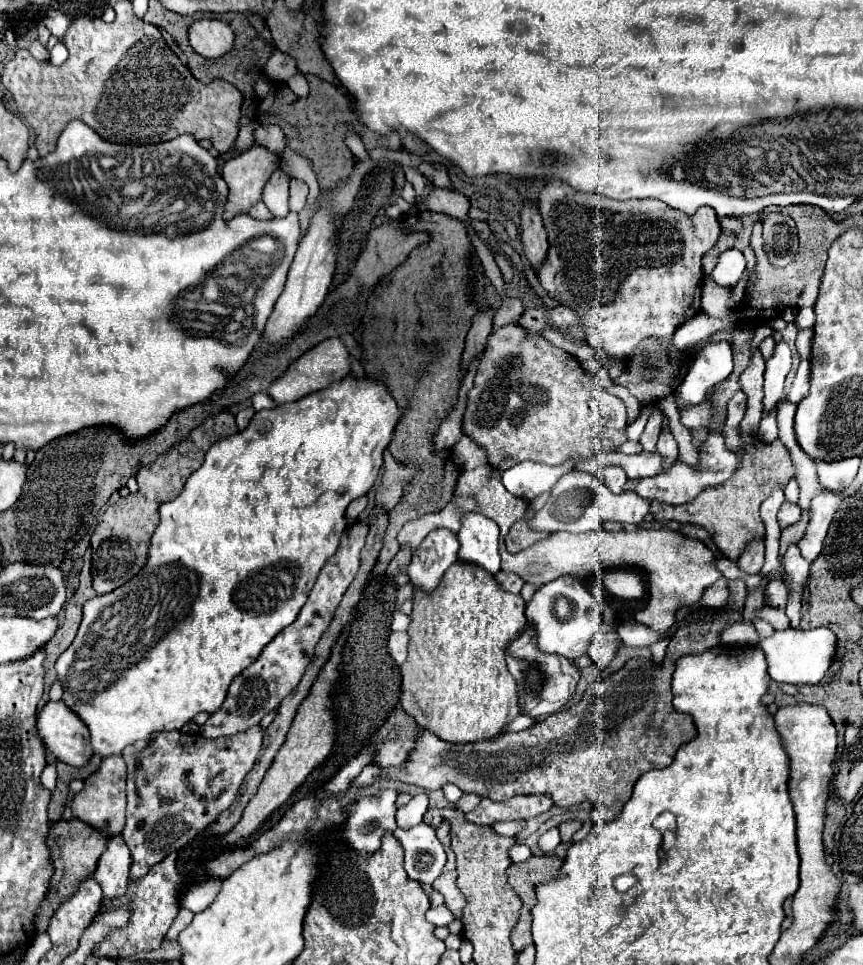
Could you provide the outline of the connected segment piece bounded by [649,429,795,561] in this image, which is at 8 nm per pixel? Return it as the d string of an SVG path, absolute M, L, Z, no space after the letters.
M739 429L739 437L743 443L743 449L737 453L741 461L737 471L723 485L707 487L695 497L695 501L689 501L683 505L667 505L657 499L649 501L651 513L657 521L675 519L681 523L695 523L705 527L711 533L719 551L731 561L737 561L747 541L753 541L755 537L765 535L765 525L759 517L759 501L765 501L771 495L775 485L783 487L795 475L795 471L791 469L791 457L787 449L783 451L783 443L779 439L775 439L773 443L763 443L755 435L749 437L741 429Z

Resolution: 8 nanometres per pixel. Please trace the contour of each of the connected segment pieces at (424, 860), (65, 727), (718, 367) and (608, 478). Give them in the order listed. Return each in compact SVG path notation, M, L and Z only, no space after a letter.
M419 823L409 829L397 827L395 839L405 851L405 871L411 879L431 885L447 863L445 849L435 835L435 829L427 823Z
M49 701L39 711L37 735L57 761L83 767L91 757L87 727L71 713L71 709L65 709L61 701Z
M717 341L717 343L709 343L703 349L699 349L695 353L693 365L687 371L685 379L681 381L681 385L677 387L677 405L697 405L703 399L703 393L711 387L717 385L719 381L725 381L733 371L733 353L727 341Z
M609 467L609 469L605 469L605 473L603 473L601 479L605 481L605 485L613 493L621 493L623 487L625 487L625 483L627 483L627 473L621 467Z

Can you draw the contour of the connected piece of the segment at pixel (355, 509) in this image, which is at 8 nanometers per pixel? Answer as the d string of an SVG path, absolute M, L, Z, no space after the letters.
M359 497L359 499L355 499L355 501L347 507L345 517L349 517L349 519L357 519L357 517L363 513L365 507L367 507L367 497Z

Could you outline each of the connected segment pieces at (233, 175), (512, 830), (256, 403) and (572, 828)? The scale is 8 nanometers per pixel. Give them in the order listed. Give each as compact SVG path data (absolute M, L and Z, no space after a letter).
M253 145L249 151L231 157L223 165L223 179L229 189L223 217L231 219L239 213L247 213L261 201L263 187L277 167L279 157L261 145Z
M523 820L520 821L502 821L499 823L493 824L491 827L493 830L500 835L506 837L515 837L521 829L525 826Z
M257 393L251 397L251 403L253 403L253 409L255 411L261 411L261 409L273 409L275 403L271 401L271 397L267 397L265 393Z
M573 819L573 821L563 821L563 823L559 825L559 831L561 831L561 839L563 839L563 843L571 843L573 833L579 831L581 825L583 825L583 823L577 821L577 819Z

